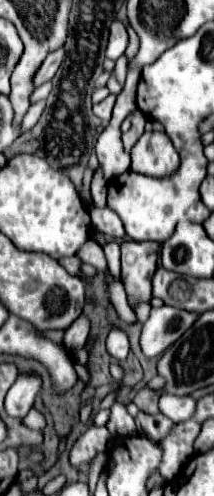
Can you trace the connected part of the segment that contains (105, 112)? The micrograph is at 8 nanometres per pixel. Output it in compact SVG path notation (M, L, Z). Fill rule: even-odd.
M108 95L102 103L98 103L98 105L94 105L94 115L96 117L100 117L104 123L108 123L110 121L110 117L112 117L112 107L114 107L114 101L116 101L116 95Z

